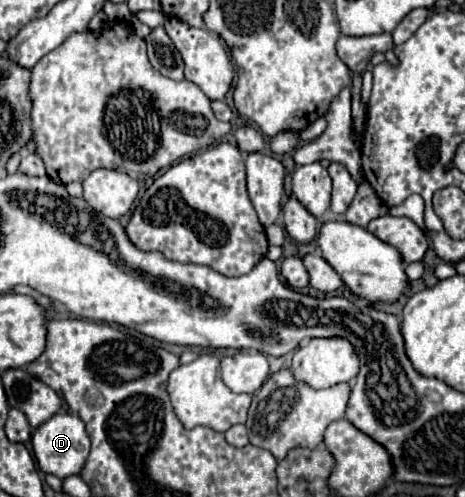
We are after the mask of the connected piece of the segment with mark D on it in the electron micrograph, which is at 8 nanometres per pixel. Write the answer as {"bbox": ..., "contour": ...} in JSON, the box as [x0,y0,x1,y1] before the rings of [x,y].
{"bbox":[31,412,89,478],"contour":[[[67,412],[65,414],[55,414],[45,424],[41,424],[33,432],[31,444],[33,444],[33,454],[37,458],[39,468],[45,474],[55,474],[59,478],[79,474],[85,460],[87,460],[87,454],[89,454],[89,436],[85,432],[83,420],[79,416],[73,416],[73,414],[67,414]]]}

